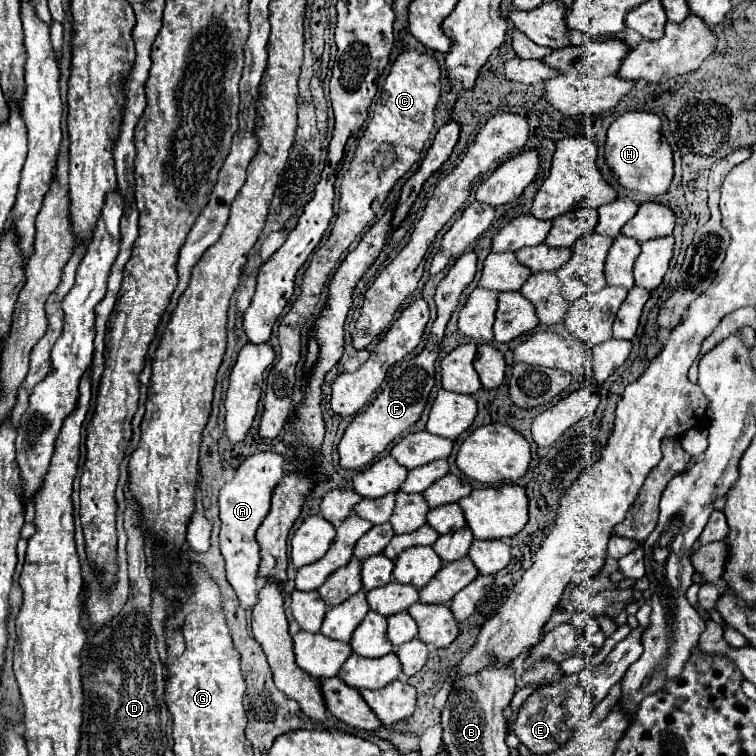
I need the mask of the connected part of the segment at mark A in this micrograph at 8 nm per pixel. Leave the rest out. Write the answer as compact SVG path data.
M263 451L247 457L235 477L221 487L219 493L219 519L221 519L221 555L227 565L227 579L235 589L243 607L257 603L257 569L259 569L259 543L255 539L257 527L269 513L271 495L283 477L285 457L275 451Z

